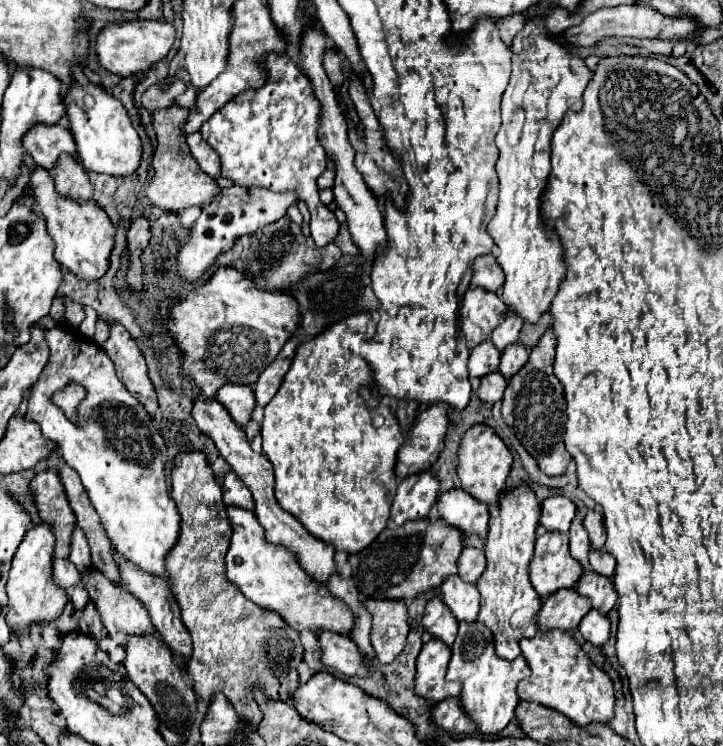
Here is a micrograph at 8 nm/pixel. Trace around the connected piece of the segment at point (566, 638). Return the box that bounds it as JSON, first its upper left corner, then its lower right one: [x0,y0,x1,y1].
[518,631,614,727]

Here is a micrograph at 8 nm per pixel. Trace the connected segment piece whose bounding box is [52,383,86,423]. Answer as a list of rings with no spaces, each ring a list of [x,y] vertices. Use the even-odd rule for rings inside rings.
[[[68,383],[64,389],[58,389],[54,395],[52,395],[52,403],[56,407],[60,407],[64,411],[64,415],[70,419],[70,421],[78,421],[78,405],[82,403],[86,395],[86,389],[78,383]]]

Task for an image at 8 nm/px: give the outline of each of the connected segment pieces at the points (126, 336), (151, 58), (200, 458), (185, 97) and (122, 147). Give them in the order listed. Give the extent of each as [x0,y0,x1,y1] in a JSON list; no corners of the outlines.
[[102,323,158,417],[96,21,176,75],[166,451,302,717],[175,83,196,109],[66,81,142,177]]

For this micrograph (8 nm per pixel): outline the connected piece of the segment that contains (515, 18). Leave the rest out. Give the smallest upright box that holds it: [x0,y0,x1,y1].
[500,15,526,45]

